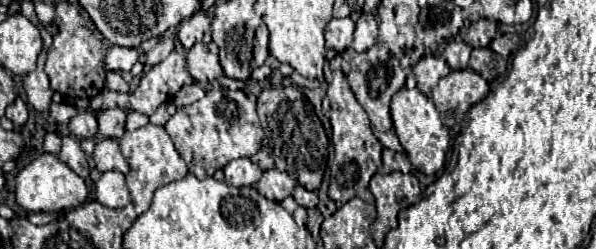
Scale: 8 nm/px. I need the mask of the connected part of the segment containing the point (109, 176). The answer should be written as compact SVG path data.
M118 170L104 172L96 182L96 200L108 208L124 208L130 204L130 192L124 174Z

